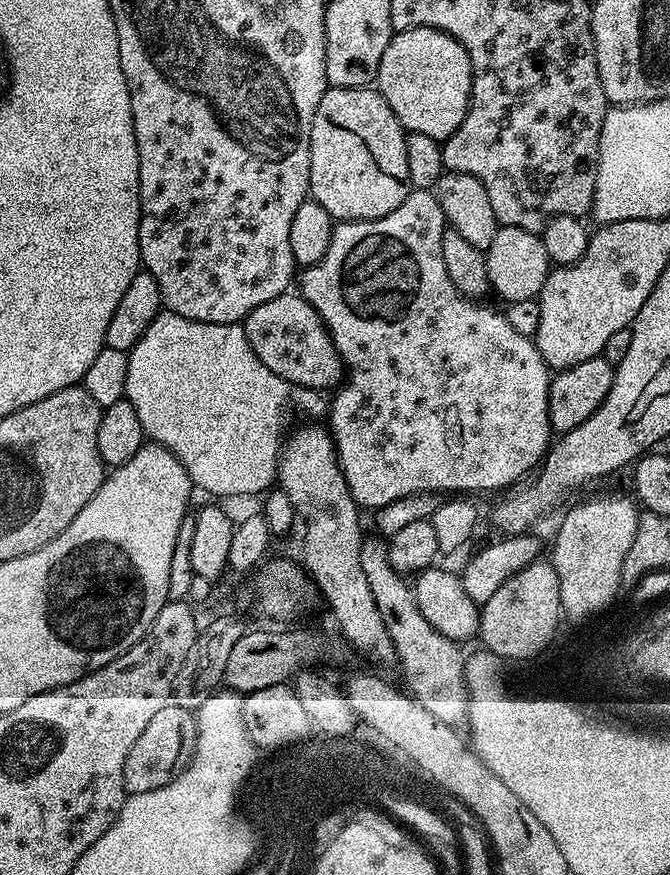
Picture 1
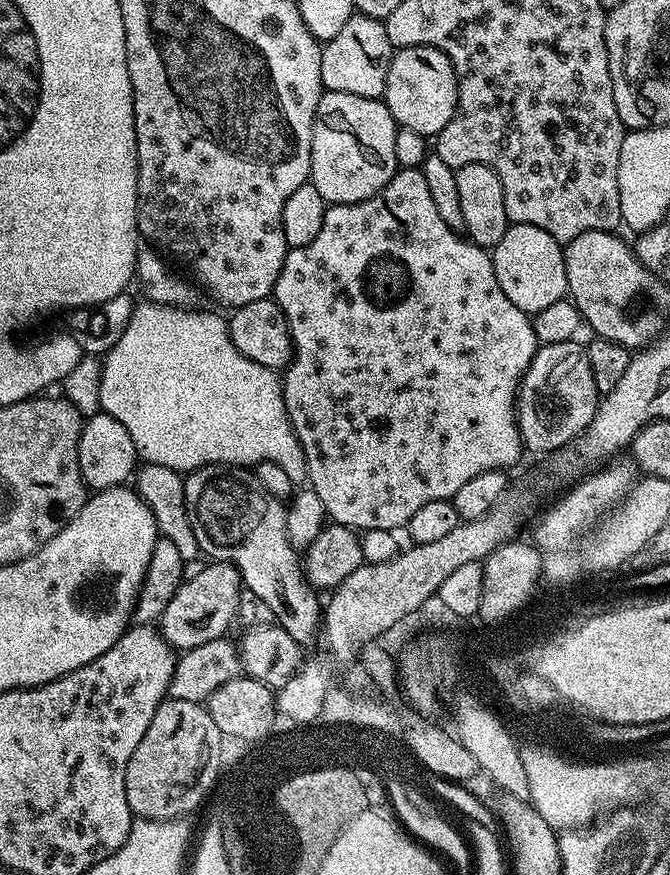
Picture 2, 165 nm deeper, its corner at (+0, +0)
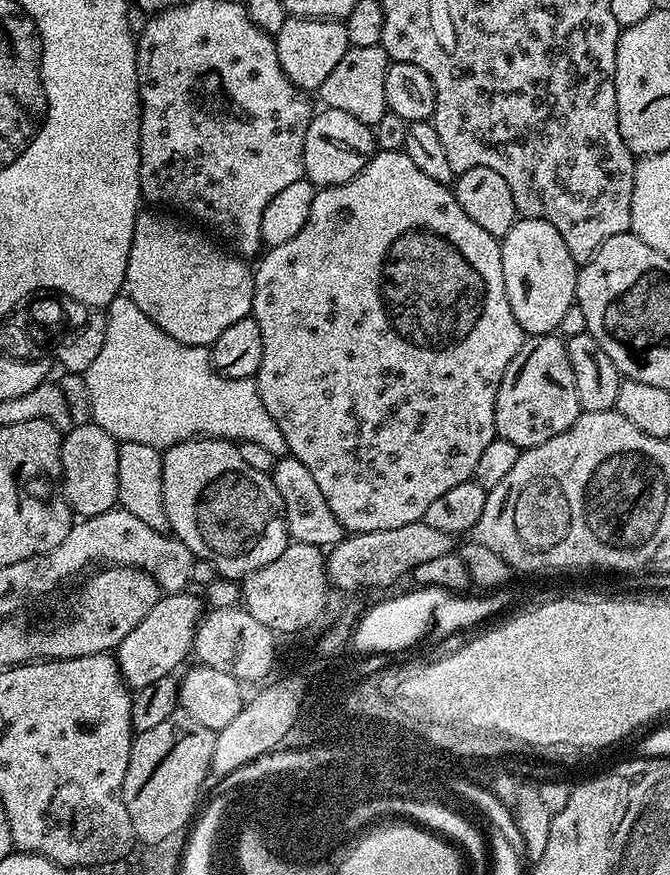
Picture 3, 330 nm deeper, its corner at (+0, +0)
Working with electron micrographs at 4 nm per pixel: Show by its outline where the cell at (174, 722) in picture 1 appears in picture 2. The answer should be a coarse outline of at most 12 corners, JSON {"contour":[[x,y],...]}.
{"contour":[[164,699],[130,762],[141,820],[179,820],[222,776],[203,703]]}

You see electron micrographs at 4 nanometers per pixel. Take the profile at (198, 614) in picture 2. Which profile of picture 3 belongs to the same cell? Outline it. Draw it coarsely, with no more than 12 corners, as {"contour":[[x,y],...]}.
{"contour":[[161,595],[114,650],[129,689],[177,671],[205,601]]}

